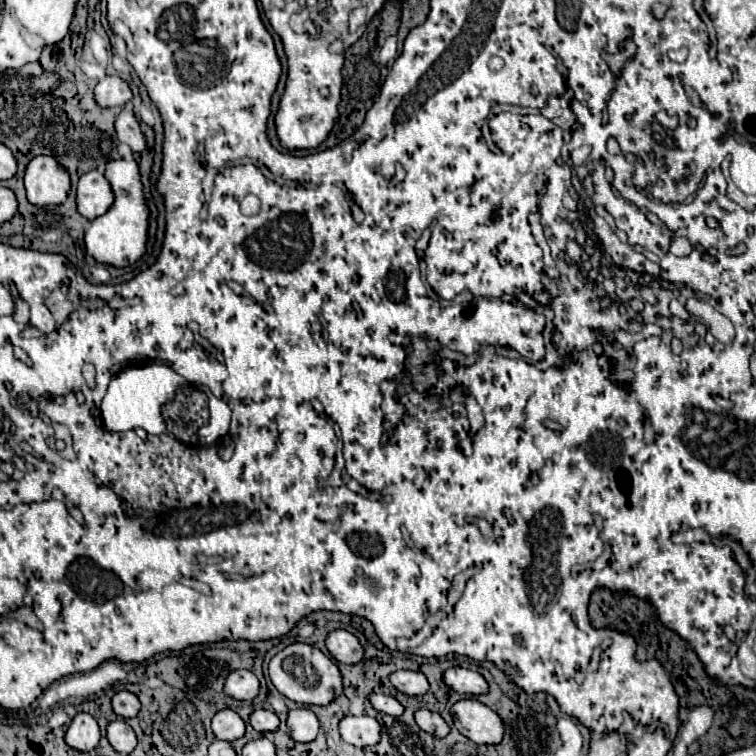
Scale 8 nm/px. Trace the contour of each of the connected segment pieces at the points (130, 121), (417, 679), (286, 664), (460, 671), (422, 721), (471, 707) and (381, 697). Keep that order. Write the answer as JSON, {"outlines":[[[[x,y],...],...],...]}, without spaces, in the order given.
{"outlines":[[[[131,104],[123,106],[123,110],[115,118],[115,138],[119,142],[127,144],[133,152],[143,152],[145,150],[145,136],[139,128],[139,122],[133,114]]],[[[397,670],[393,674],[389,674],[391,684],[409,696],[421,696],[429,690],[429,682],[421,672],[413,672],[413,670]]],[[[289,644],[269,660],[269,678],[273,686],[295,704],[329,704],[343,692],[339,668],[319,648],[309,644]]],[[[451,666],[443,672],[443,682],[453,688],[459,694],[485,694],[487,692],[487,682],[479,672],[461,668],[461,666]]],[[[419,708],[419,710],[415,712],[415,722],[417,722],[417,726],[419,726],[423,732],[433,734],[433,736],[437,736],[437,738],[443,738],[445,734],[449,734],[447,722],[445,722],[437,712],[431,712],[431,710],[427,710],[427,708]]],[[[459,700],[451,706],[455,728],[475,744],[497,744],[503,738],[501,718],[477,700]]],[[[369,694],[369,702],[371,702],[371,706],[377,712],[391,714],[391,716],[401,714],[401,704],[393,696],[387,696],[387,694]]]]}

